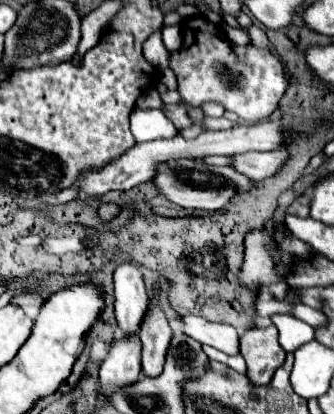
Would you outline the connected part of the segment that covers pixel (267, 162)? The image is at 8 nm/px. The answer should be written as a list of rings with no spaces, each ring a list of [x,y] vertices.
[[[285,149],[267,151],[267,153],[253,151],[243,155],[231,155],[231,169],[247,175],[249,179],[261,181],[263,177],[271,177],[273,173],[277,173],[287,157],[289,153]]]

